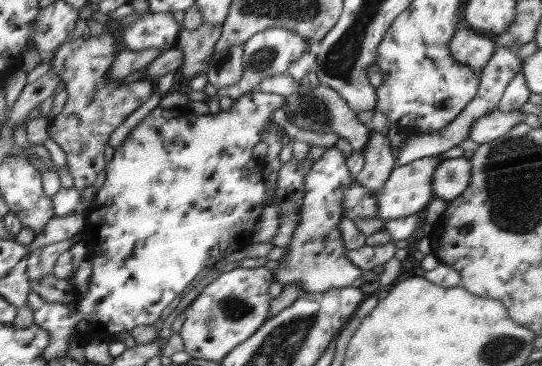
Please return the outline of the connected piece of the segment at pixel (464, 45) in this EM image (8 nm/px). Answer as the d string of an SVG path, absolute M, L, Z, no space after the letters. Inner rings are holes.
M467 26L461 27L460 31L455 33L450 49L452 58L457 63L473 68L475 72L486 67L497 52L495 43L482 35L475 34Z

